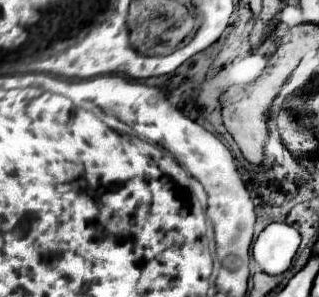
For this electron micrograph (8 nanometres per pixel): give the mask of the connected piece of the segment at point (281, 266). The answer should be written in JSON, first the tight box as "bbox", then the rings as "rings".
{"bbox":[253,223,299,275],"rings":[[[287,223],[267,225],[253,243],[253,257],[261,269],[269,275],[279,275],[289,269],[297,249],[299,249],[299,231]]]}

